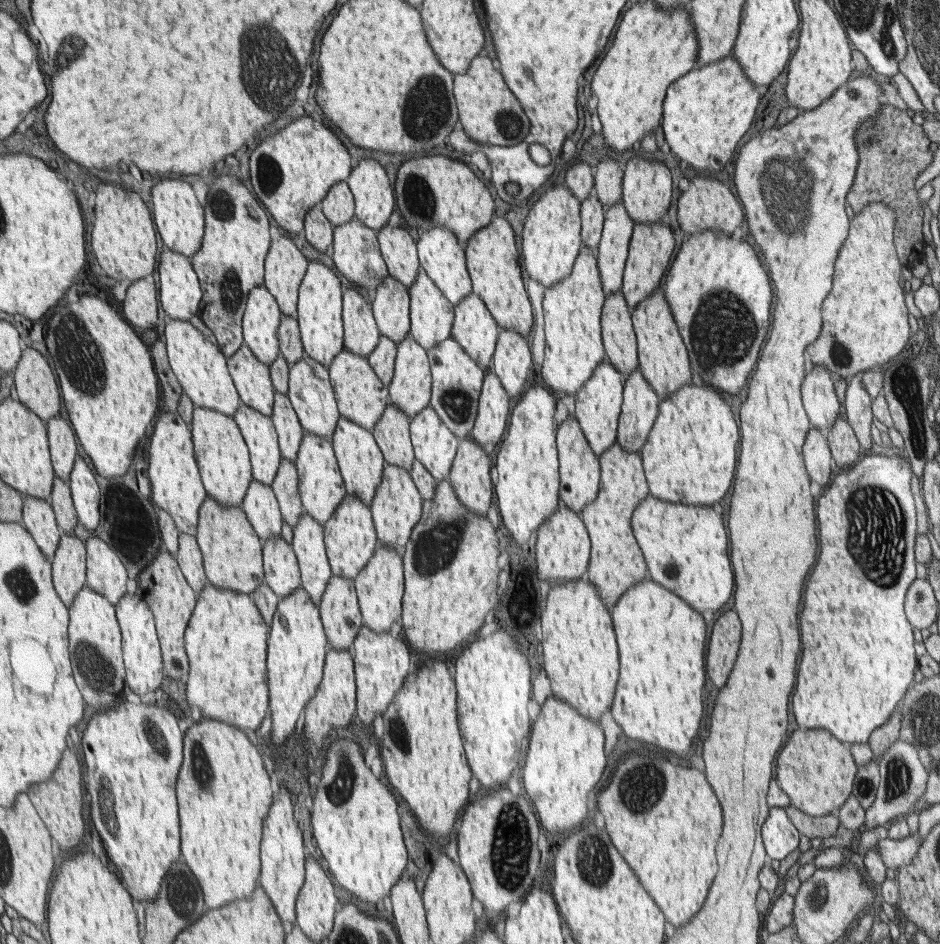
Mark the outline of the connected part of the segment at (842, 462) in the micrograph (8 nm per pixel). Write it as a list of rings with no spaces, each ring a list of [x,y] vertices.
[[[838,417],[826,430],[825,435],[836,466],[848,469],[857,463],[862,448],[854,429],[847,420]]]

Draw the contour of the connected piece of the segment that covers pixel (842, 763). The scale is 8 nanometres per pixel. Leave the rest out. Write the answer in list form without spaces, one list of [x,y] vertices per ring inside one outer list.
[[[799,728],[792,733],[791,739],[784,745],[779,758],[776,759],[776,778],[782,790],[790,798],[790,805],[798,808],[804,814],[822,817],[836,813],[848,797],[852,795],[852,784],[858,767],[854,763],[849,745],[840,742],[826,729]]]

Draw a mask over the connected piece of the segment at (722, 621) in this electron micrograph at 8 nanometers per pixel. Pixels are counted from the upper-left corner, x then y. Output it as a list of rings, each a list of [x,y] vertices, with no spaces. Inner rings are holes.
[[[734,610],[724,612],[714,623],[708,644],[707,671],[708,678],[718,688],[726,686],[734,670],[742,636],[742,621]]]

